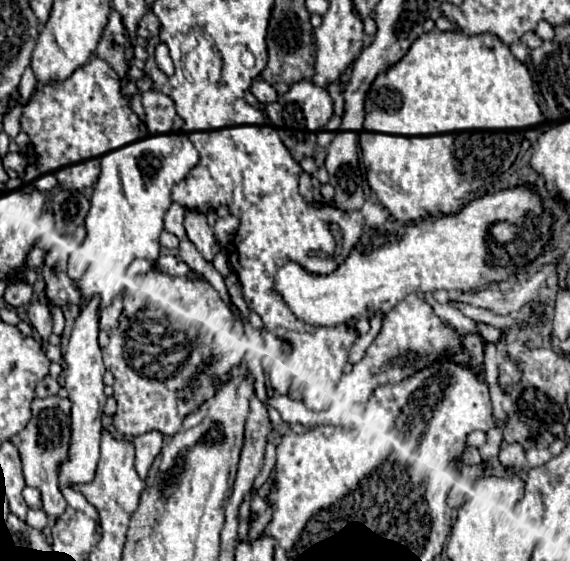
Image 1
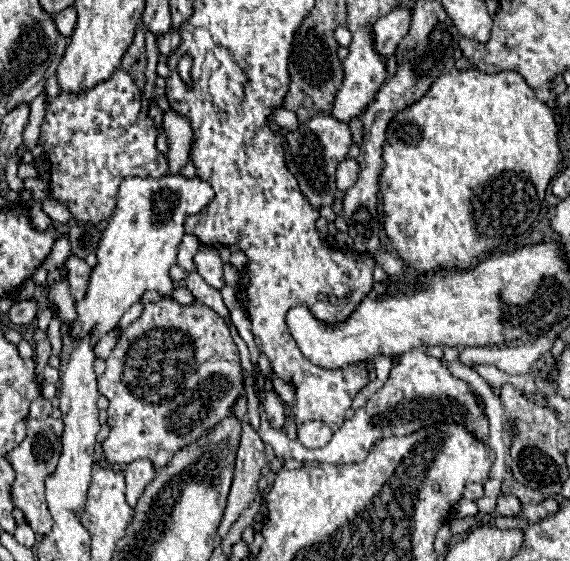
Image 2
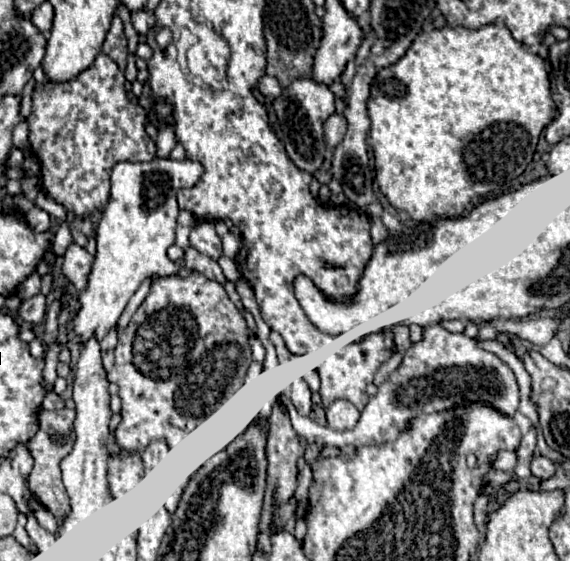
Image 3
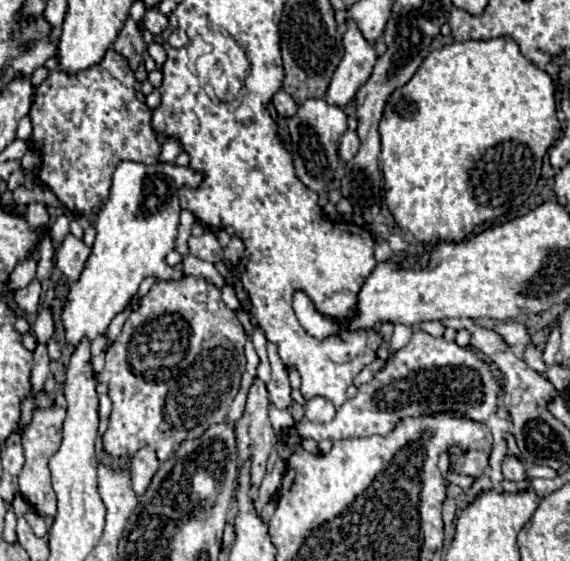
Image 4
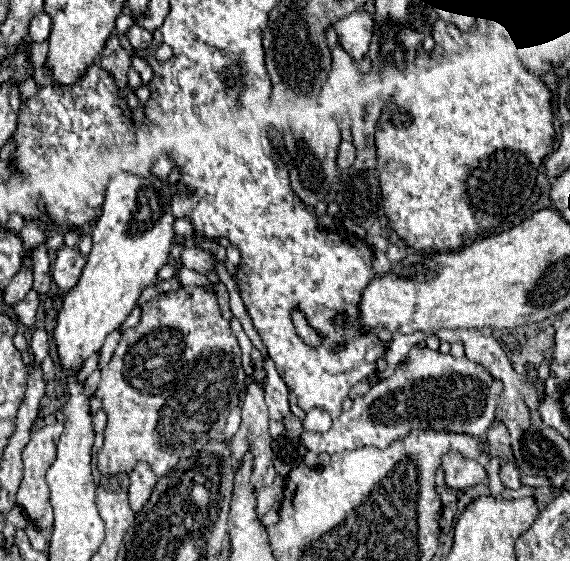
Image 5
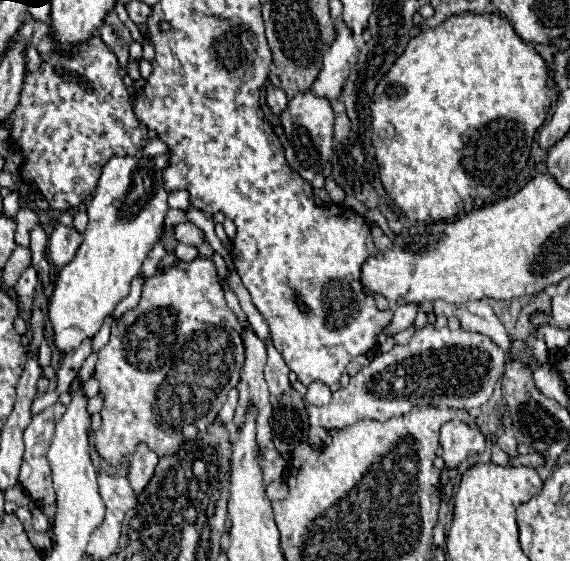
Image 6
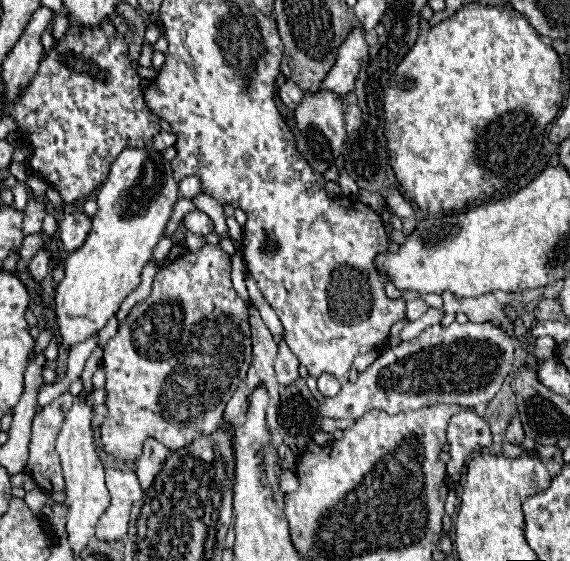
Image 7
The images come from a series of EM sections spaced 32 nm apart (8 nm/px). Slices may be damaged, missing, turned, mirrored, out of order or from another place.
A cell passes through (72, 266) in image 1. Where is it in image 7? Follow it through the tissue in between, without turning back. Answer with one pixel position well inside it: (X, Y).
(73, 231)

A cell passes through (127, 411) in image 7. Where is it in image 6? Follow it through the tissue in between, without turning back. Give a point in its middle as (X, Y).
(171, 361)

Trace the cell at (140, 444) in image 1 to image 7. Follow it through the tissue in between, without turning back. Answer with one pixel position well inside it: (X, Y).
(148, 466)

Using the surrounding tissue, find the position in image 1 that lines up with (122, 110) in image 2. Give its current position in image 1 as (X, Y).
(102, 94)

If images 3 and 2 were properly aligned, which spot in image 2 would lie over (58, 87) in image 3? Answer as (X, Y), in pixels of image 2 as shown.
(73, 94)

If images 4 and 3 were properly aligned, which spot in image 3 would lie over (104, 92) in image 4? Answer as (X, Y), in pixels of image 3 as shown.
(95, 94)

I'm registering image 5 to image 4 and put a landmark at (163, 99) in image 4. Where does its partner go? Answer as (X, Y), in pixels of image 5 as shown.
(149, 116)

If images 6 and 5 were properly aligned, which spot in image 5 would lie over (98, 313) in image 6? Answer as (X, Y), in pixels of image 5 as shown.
(100, 334)

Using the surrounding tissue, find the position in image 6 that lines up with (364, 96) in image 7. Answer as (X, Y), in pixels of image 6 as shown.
(352, 104)

